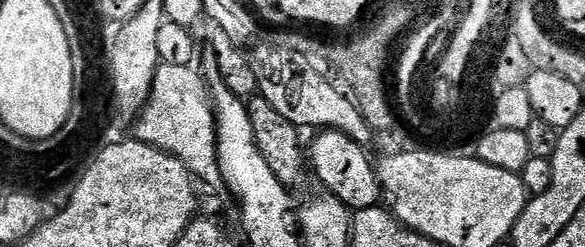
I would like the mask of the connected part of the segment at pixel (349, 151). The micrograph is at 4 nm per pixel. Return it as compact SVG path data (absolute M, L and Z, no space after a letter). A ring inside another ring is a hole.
M326 129L315 134L310 149L310 167L325 185L327 192L343 203L349 211L374 209L381 204L382 190L376 178L376 165L368 158L369 150L345 133Z

